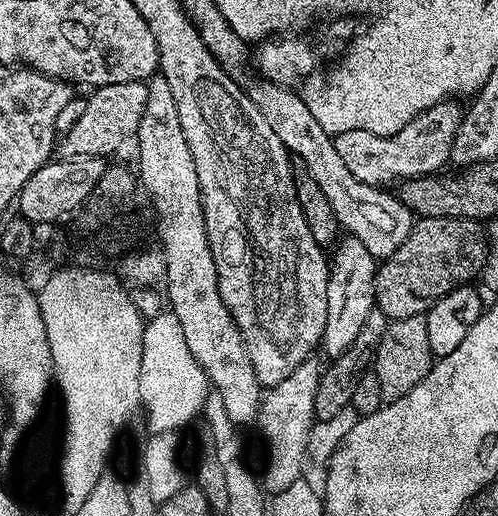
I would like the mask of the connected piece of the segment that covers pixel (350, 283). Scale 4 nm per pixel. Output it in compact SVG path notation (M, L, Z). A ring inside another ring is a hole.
M351 237L341 238L335 244L335 251L336 256L333 254L330 259L328 288L326 289L326 329L322 340L322 351L328 354L329 360L334 360L340 355L346 355L347 350L354 345L354 337L358 337L358 333L362 333L362 325L366 325L366 317L376 307L378 261L370 253L366 253L366 245L362 245L362 241Z

